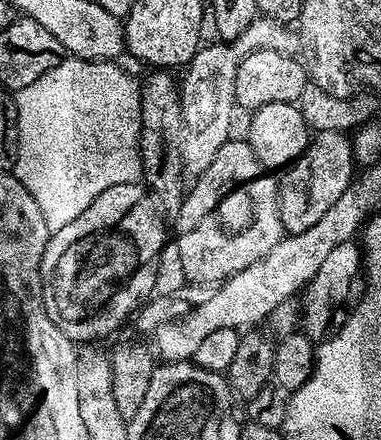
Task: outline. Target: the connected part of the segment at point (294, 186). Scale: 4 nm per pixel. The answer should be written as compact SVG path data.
M343 132L315 133L306 151L290 163L280 178L278 203L283 231L286 234L308 232L308 228L312 228L312 224L316 224L316 220L320 220L320 216L324 216L324 212L344 196L355 177L353 141Z

